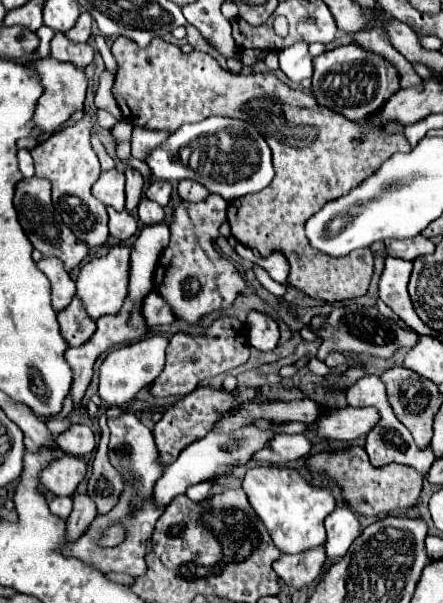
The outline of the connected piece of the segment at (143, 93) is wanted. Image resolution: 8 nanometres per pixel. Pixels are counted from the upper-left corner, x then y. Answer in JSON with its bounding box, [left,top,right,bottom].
[112,37,410,303]

